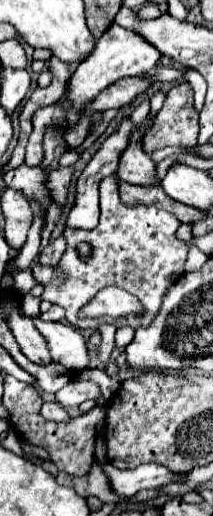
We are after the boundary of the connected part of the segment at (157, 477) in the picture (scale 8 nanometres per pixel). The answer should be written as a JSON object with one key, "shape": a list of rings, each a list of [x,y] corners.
{"shape":[[[99,462],[99,466],[109,478],[111,490],[121,498],[133,498],[141,490],[153,490],[163,484],[185,478],[185,474],[173,476],[173,472],[165,472],[165,468],[161,468],[159,464],[141,464],[133,470],[119,470],[109,462]]]}

